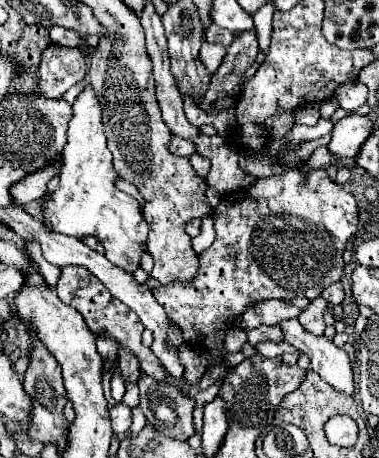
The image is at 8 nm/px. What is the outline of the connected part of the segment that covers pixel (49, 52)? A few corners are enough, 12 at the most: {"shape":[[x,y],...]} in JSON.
{"shape":[[80,48],[42,52],[38,92],[62,98],[86,78]]}

